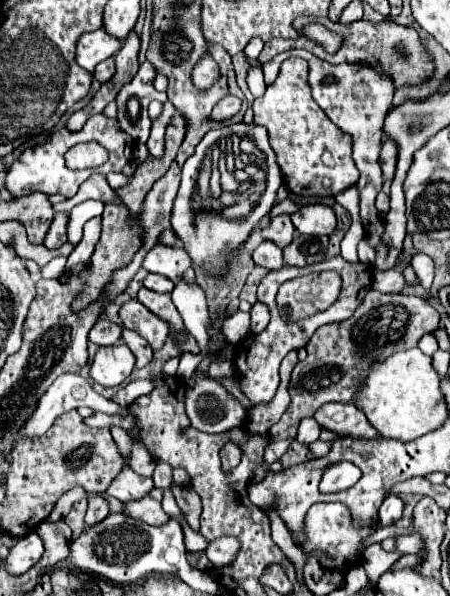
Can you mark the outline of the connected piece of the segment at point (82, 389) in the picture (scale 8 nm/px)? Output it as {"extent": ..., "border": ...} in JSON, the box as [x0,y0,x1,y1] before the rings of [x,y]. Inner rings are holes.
{"extent":[21,374,121,436],"border":[[[61,374],[61,378],[49,386],[45,396],[41,396],[33,416],[21,430],[21,436],[37,436],[41,432],[47,432],[57,416],[81,406],[89,406],[97,412],[107,414],[115,414],[121,410],[119,404],[97,394],[91,382],[85,380],[81,374]]]}

